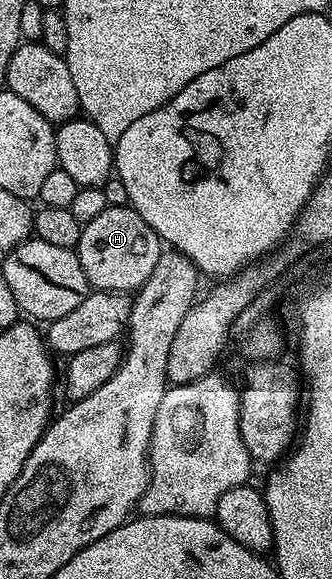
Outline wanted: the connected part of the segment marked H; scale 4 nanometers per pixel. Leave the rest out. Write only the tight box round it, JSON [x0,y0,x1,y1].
[77,206,161,293]

